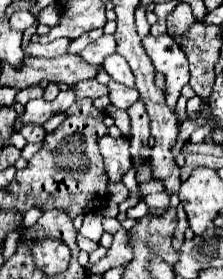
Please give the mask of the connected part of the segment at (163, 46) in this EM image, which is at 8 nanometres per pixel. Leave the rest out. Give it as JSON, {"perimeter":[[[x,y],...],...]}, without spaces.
{"perimeter":[[[148,35],[142,39],[142,45],[148,57],[152,59],[156,71],[162,73],[166,79],[164,99],[166,105],[174,111],[176,101],[180,97],[180,89],[188,83],[188,61],[182,49],[178,49],[178,45],[168,35],[160,35],[160,37]]]}

